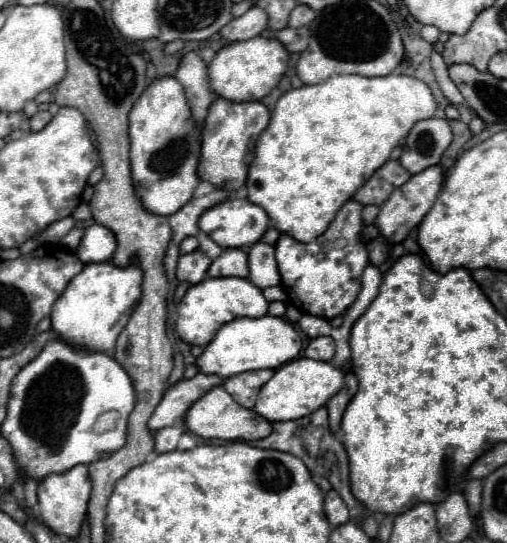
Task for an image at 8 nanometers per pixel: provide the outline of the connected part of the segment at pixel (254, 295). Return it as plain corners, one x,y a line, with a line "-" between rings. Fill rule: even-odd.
221,277
221,279
203,279
201,283
187,289
183,301
177,307
177,333
185,343
205,347
215,331
237,319
237,317
263,317
267,313
269,303
265,301
259,287
255,287
251,281
241,277

